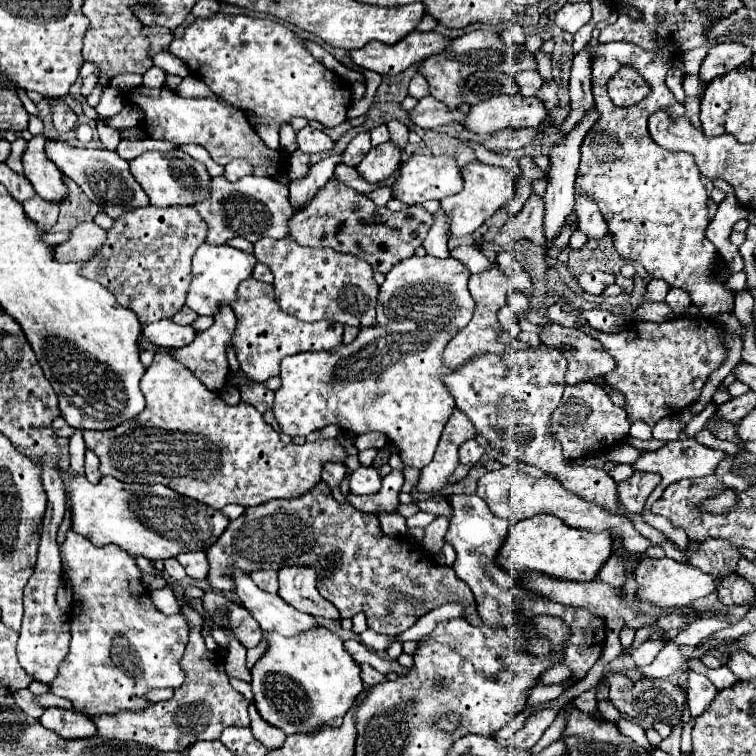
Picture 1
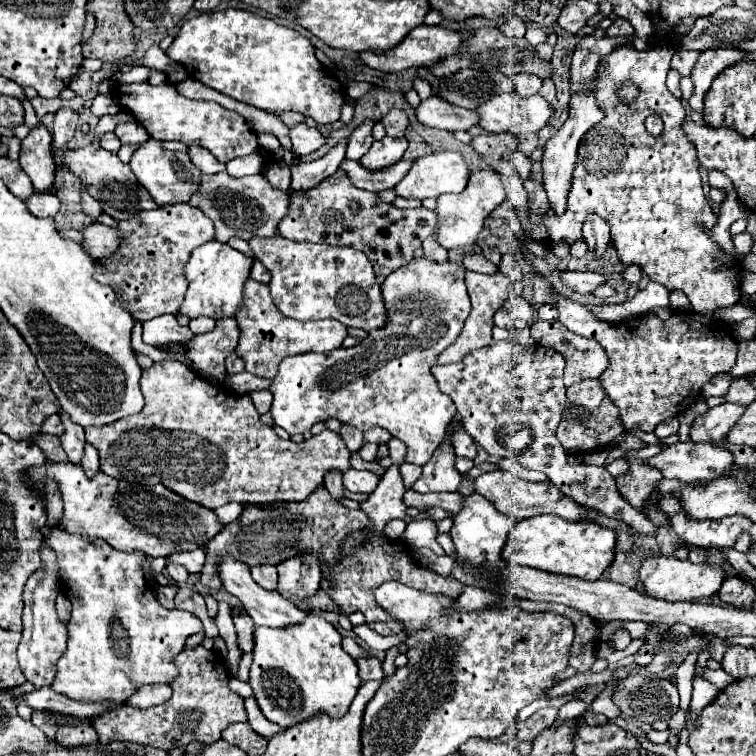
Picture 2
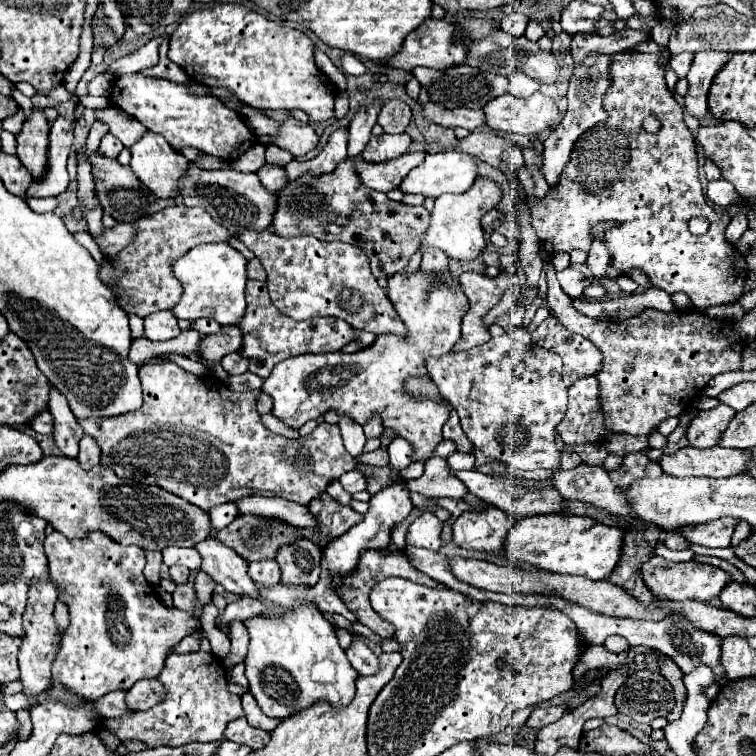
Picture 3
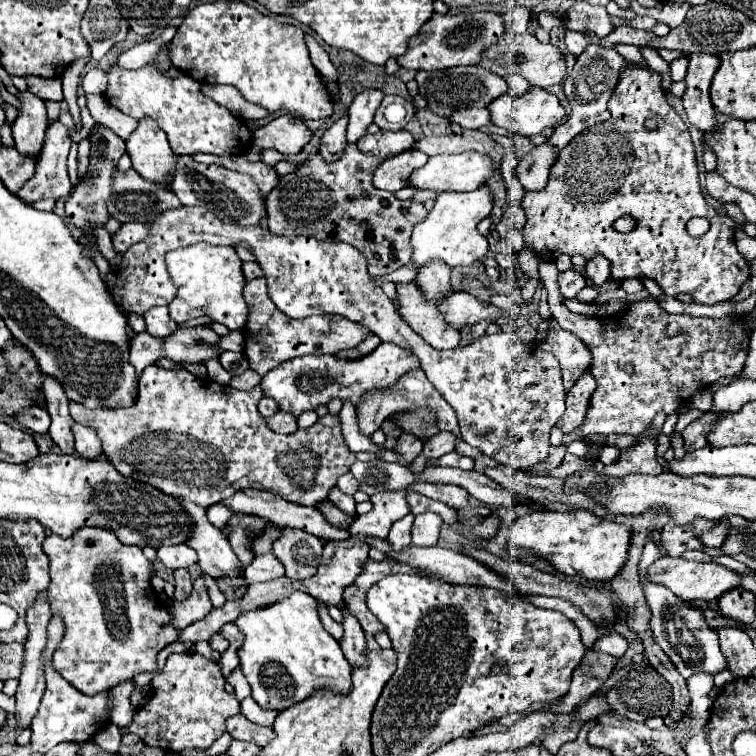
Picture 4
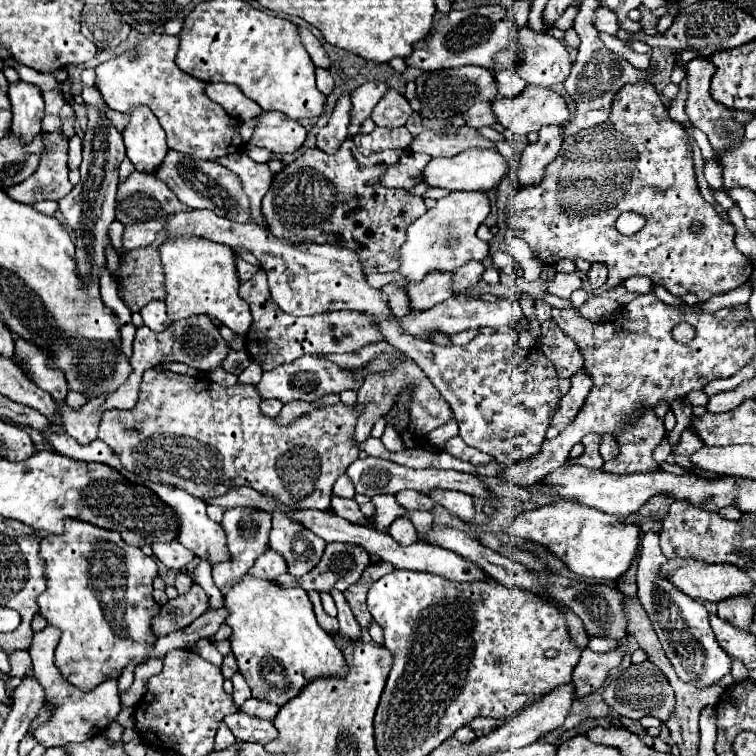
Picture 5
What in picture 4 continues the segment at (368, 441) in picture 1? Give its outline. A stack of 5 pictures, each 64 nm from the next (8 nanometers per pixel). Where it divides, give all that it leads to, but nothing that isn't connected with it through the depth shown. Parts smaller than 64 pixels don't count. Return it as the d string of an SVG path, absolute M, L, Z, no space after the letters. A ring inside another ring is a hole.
M422 370L406 372L404 376L400 376L400 380L396 380L396 384L392 384L392 388L372 390L358 402L358 406L356 406L356 420L358 420L358 426L360 426L360 434L372 436L372 432L376 428L380 428L384 418L396 414L398 410L418 410L418 408L428 408L430 412L434 412L436 414L436 426L440 430L452 430L460 438L460 430L458 430L458 422L456 422L456 414L454 414L452 406L446 404L446 400L428 382L428 378L426 378L426 374Z

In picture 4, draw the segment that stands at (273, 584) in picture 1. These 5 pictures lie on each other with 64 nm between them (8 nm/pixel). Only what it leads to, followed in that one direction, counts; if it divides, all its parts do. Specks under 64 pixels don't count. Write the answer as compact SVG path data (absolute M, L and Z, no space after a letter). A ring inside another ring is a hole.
M268 552L264 556L256 556L256 560L244 570L244 578L248 580L248 584L266 582L266 580L272 580L278 576L284 576L284 566L280 564L280 560L276 560L276 556L272 552Z

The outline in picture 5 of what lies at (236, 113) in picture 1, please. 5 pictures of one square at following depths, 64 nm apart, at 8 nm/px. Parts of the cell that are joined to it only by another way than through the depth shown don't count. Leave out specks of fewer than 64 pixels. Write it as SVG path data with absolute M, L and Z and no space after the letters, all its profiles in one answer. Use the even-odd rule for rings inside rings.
M148 34L146 38L142 38L136 46L132 46L130 50L122 52L120 56L102 62L100 66L96 66L96 88L100 90L104 102L108 104L108 108L118 110L118 112L130 112L130 108L138 106L138 104L146 104L158 118L160 126L166 132L168 138L168 148L190 154L194 158L222 158L226 154L238 152L244 148L244 142L240 140L240 122L232 116L226 114L226 110L212 102L204 88L206 84L202 80L196 80L192 76L188 76L186 72L182 72L174 58L178 52L178 36L168 36L168 34Z

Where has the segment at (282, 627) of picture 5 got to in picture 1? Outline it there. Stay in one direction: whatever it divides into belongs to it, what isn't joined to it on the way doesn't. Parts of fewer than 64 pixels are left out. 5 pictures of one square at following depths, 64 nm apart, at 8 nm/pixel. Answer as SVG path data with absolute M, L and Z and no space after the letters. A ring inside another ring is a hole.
M318 624L308 632L300 632L290 638L276 632L262 632L262 642L266 644L266 652L250 670L254 704L260 716L268 724L282 728L286 734L312 732L312 728L316 730L320 724L342 724L344 714L350 710L356 696L364 690L364 682L360 680L360 666L344 650L342 640L332 630Z

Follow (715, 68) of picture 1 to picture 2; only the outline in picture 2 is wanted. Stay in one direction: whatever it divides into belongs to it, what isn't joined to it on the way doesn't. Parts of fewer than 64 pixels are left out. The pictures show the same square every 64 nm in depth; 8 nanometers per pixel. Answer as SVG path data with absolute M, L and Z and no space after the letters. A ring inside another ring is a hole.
M714 48L714 50L706 50L700 54L690 78L694 82L694 92L688 100L690 108L694 112L702 112L704 110L704 96L712 84L712 80L730 64L736 64L738 60L744 58L744 52L740 50L732 50L732 48Z

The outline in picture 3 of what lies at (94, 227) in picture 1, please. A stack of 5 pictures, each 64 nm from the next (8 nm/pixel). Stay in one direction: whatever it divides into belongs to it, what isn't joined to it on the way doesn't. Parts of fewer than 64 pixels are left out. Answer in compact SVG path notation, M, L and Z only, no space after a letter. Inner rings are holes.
M118 224L116 228L106 228L102 238L96 238L100 250L104 256L116 256L120 250L124 250L136 236L136 226L134 224Z

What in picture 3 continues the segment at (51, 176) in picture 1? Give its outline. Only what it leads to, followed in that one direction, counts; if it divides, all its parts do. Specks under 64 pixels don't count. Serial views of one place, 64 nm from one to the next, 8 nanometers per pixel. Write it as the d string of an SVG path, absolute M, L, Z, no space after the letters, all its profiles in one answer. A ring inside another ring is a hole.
M32 106L30 116L24 120L20 132L16 134L18 158L32 172L34 178L40 178L46 170L46 150L48 150L48 120L44 112Z

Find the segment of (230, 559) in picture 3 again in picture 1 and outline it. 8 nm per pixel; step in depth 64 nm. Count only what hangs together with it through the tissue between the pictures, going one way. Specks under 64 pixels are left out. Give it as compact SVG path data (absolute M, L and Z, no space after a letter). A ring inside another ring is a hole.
M242 570L232 572L232 582L234 594L242 600L242 606L252 614L262 630L274 630L282 636L294 636L318 624L314 616L292 608L288 602L280 600L278 594L256 588L256 584L252 584L252 578Z

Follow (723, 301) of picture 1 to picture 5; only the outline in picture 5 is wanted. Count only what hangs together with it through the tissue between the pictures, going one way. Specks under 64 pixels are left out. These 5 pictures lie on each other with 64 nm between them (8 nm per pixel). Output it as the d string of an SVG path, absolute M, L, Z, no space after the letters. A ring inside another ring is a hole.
M646 82L620 88L604 124L568 136L562 142L558 156L546 166L544 178L538 184L522 186L510 198L508 228L528 242L542 264L554 266L562 258L582 258L590 264L606 264L606 286L610 288L624 284L632 276L648 276L654 284L664 286L674 296L682 298L688 292L694 292L698 294L698 300L704 302L714 294L746 284L754 270L752 260L734 246L736 230L732 222L724 220L698 192L686 130L670 120L654 86ZM622 212L646 216L646 226L632 236L620 234L614 224ZM694 222L702 224L700 232L692 232Z

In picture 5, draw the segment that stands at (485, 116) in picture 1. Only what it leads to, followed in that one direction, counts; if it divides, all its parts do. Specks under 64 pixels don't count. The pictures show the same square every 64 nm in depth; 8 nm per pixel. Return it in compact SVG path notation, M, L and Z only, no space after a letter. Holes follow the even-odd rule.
M526 86L520 96L514 98L498 98L492 102L492 110L498 118L498 122L514 132L526 136L528 132L538 132L546 124L564 124L570 120L570 110L566 104L566 98L550 88L540 88L540 86Z

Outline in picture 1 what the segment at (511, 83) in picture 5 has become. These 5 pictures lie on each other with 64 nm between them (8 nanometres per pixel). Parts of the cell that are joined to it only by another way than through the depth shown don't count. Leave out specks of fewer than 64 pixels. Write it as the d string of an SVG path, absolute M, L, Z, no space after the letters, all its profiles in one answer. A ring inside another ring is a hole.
M518 72L514 78L516 78L518 86L520 86L522 96L534 96L540 90L542 82L544 82L538 72Z

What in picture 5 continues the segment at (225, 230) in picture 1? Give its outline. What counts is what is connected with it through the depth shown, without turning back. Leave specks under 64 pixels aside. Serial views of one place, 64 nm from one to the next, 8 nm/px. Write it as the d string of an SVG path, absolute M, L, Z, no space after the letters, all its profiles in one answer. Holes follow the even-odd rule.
M168 150L160 168L156 168L154 176L168 184L168 188L190 208L208 208L216 210L220 216L230 216L236 222L250 222L250 202L242 190L240 178L214 160L198 160L188 154L180 154L176 150Z

